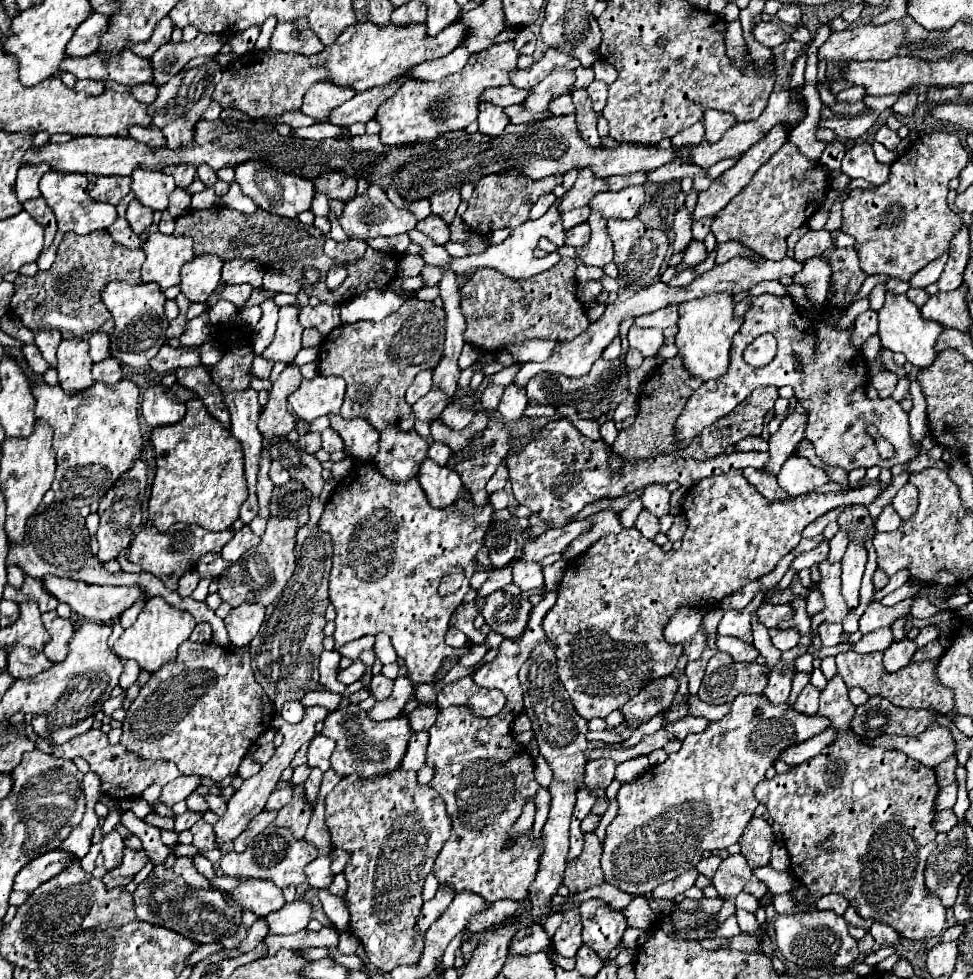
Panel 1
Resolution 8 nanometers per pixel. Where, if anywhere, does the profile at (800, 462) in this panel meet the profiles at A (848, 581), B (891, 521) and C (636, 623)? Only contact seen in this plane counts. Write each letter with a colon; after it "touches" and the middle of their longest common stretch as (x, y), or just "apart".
A: apart
B: apart
C: touches (801, 494)

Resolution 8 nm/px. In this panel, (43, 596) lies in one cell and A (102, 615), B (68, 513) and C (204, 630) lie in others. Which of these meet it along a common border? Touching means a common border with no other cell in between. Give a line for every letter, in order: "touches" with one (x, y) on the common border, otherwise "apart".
A: touches (49, 591)
B: touches (34, 577)
C: apart

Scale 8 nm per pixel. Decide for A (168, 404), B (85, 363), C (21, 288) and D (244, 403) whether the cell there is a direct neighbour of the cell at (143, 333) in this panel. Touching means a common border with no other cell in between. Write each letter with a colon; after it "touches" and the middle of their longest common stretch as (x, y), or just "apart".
A: apart
B: apart
C: touches (105, 304)
D: apart

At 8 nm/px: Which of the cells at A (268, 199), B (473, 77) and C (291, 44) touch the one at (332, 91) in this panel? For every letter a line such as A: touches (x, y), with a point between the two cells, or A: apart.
A: apart
B: apart
C: apart

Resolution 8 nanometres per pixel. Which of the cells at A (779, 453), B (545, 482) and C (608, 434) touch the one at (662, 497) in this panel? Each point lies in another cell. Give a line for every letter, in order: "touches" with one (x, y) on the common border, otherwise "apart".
A: apart
B: touches (656, 482)
C: apart

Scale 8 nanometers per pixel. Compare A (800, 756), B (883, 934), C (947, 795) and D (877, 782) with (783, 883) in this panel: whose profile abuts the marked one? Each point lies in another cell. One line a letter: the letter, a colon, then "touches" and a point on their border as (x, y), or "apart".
A: apart
B: apart
C: apart
D: touches (792, 873)

